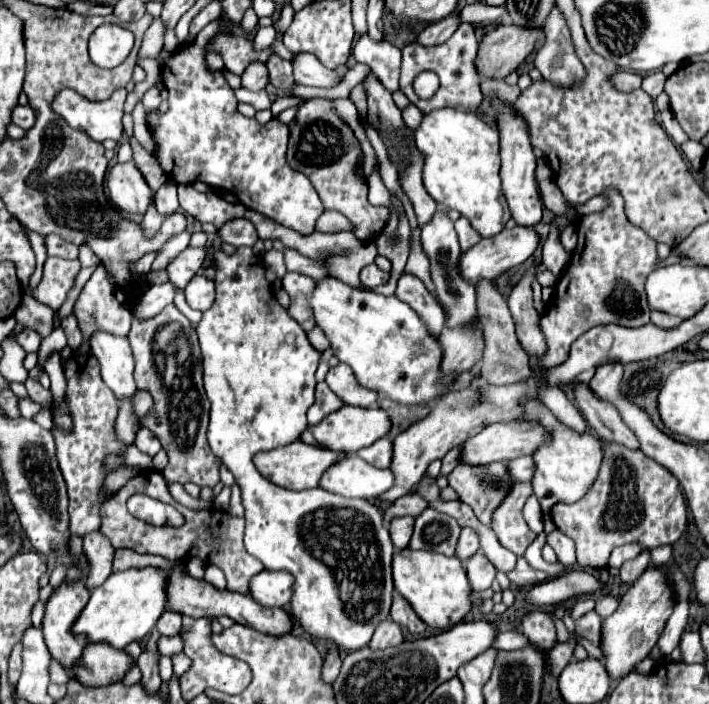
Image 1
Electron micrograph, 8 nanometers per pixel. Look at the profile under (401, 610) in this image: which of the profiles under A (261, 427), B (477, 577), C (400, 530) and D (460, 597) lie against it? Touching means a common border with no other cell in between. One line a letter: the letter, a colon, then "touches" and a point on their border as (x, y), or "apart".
A: touches (391, 604)
B: apart
C: apart
D: touches (412, 608)

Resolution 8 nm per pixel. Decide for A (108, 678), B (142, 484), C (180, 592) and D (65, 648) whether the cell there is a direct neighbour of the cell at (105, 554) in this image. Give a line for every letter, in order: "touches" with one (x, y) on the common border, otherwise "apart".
A: apart
B: touches (107, 538)
C: apart
D: touches (85, 586)

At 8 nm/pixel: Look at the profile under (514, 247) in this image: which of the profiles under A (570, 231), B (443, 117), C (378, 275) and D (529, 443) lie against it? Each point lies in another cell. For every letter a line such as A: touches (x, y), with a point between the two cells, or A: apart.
A: apart
B: touches (492, 237)
C: apart
D: apart

